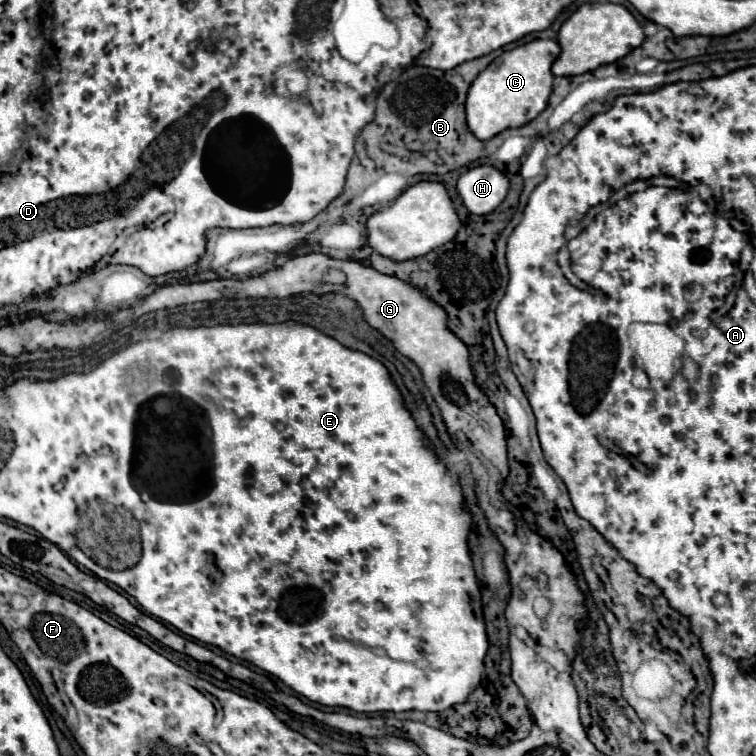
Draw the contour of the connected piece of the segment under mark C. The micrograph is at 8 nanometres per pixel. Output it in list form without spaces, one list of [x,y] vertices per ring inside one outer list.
[[[531,40],[495,58],[475,80],[467,92],[467,126],[479,140],[489,140],[507,128],[519,128],[537,118],[549,102],[553,90],[551,66],[559,56],[555,40]]]

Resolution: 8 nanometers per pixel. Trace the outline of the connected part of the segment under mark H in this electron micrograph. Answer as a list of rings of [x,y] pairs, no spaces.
[[[475,166],[457,180],[457,192],[463,206],[479,216],[493,212],[505,200],[507,190],[507,176],[493,166]]]

